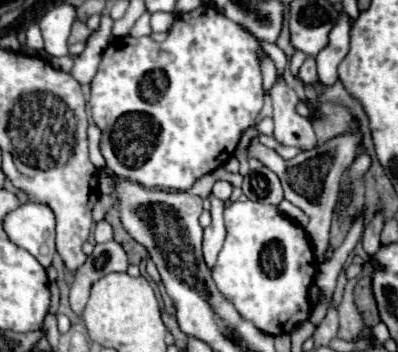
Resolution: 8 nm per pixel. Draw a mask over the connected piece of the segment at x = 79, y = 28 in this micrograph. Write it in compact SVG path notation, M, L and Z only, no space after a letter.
M74 20L74 26L72 26L72 34L68 38L69 44L76 44L76 42L84 42L86 36L90 34L90 30L80 22L80 20Z

